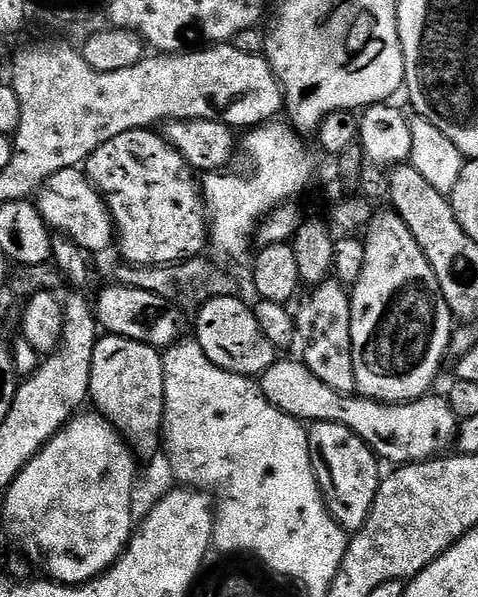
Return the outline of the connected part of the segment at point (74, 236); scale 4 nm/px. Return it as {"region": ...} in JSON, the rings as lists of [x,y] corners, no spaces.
{"region":[[[81,168],[62,170],[48,179],[35,198],[36,210],[51,230],[62,231],[81,249],[89,253],[104,252],[116,237],[116,230],[105,198]]]}

